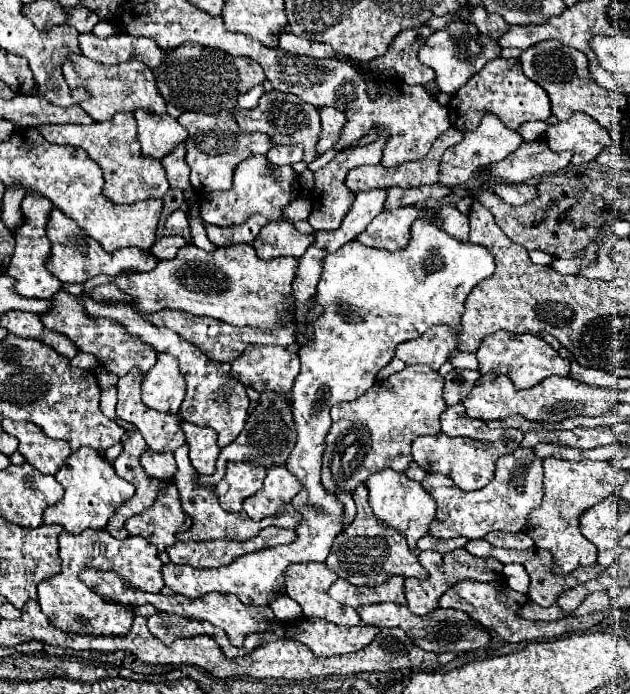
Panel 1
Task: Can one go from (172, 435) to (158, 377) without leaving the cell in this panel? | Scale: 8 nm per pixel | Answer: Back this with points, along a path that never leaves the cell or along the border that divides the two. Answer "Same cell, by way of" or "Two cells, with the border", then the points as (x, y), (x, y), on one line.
Two cells, with the border (140, 382), (141, 400), (142, 403), (144, 403), (144, 405), (147, 405), (149, 408), (161, 412), (172, 412), (175, 414), (178, 413)

